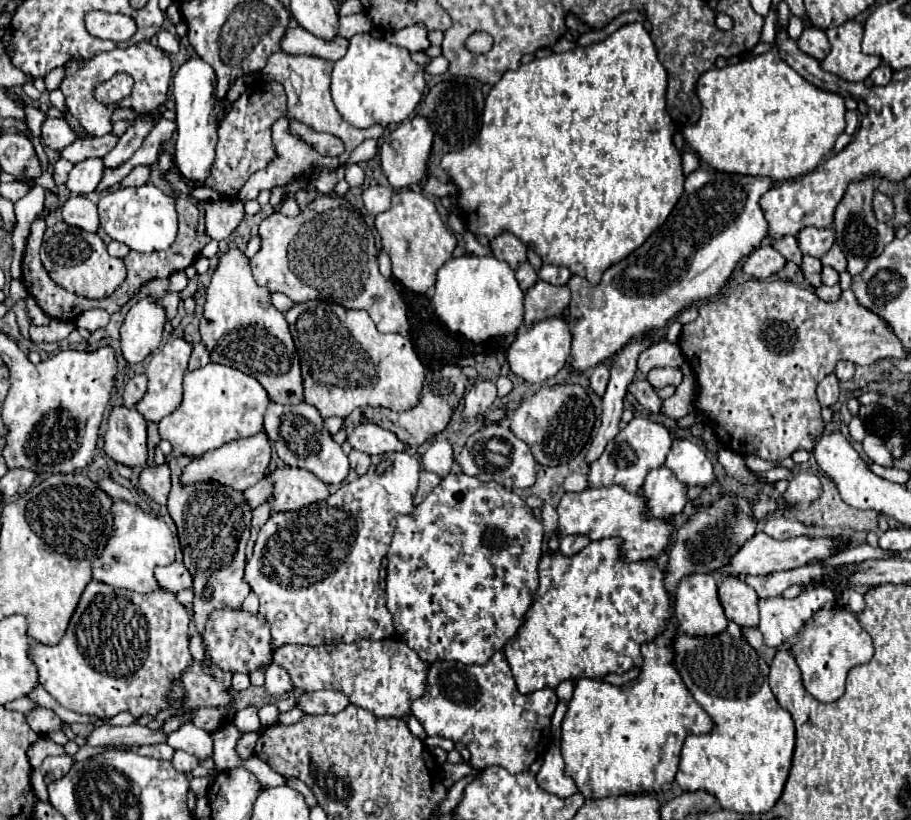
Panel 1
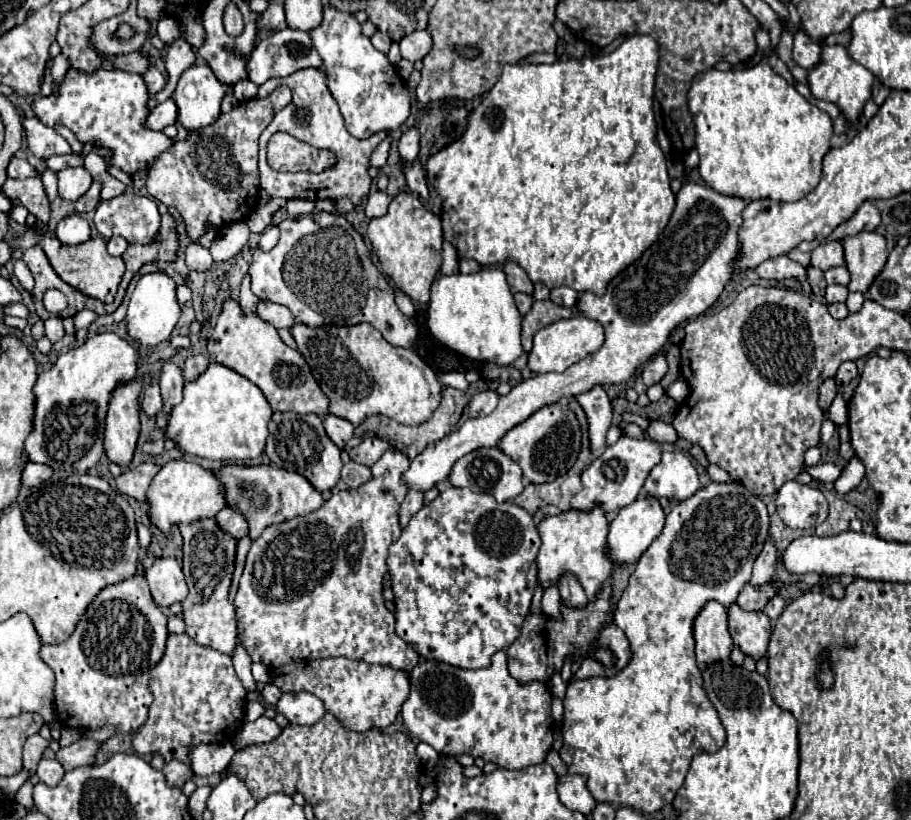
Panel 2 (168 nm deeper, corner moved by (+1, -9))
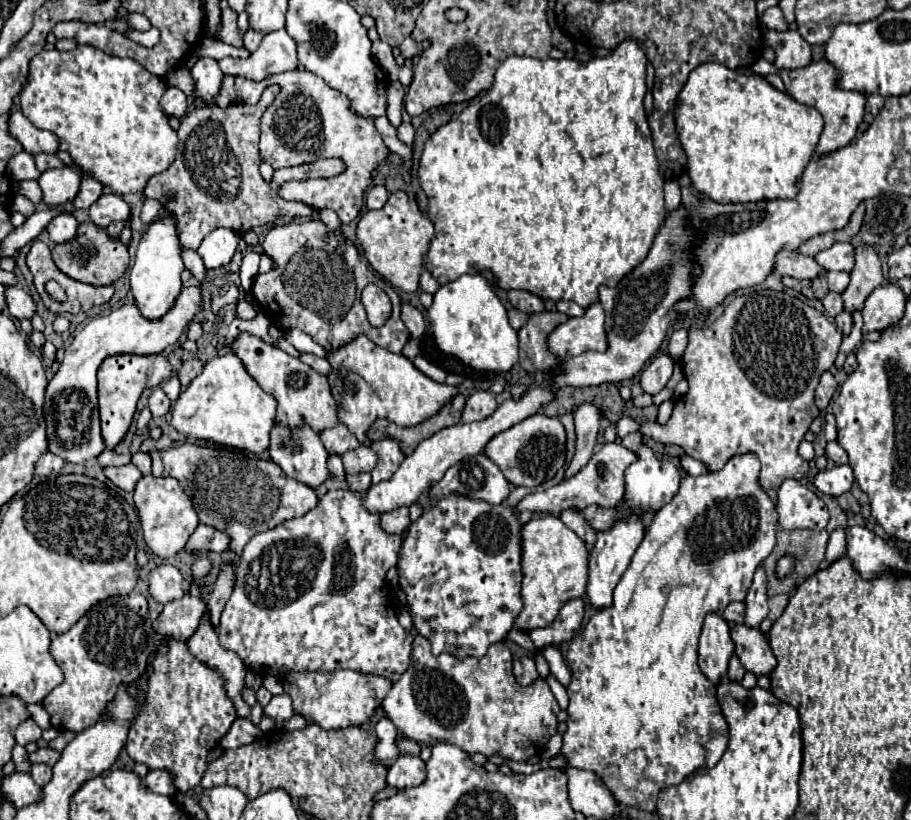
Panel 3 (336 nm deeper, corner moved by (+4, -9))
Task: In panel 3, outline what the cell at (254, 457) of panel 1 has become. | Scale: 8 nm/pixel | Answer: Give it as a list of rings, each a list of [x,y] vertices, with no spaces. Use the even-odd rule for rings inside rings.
[[[145,475],[139,479],[133,495],[135,495],[135,505],[139,511],[147,549],[151,549],[161,559],[179,553],[193,535],[195,527],[199,525],[199,515],[195,511],[195,505],[191,503],[191,497],[183,491],[181,483],[175,477]]]

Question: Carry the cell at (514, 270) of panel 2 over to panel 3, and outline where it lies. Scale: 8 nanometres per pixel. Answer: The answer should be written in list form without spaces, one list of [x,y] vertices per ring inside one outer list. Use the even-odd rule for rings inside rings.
[[[513,289],[513,291],[509,291],[509,301],[511,301],[513,307],[517,307],[517,309],[521,309],[525,313],[537,313],[537,311],[545,309],[541,297],[533,295],[529,291],[517,291],[517,289]]]

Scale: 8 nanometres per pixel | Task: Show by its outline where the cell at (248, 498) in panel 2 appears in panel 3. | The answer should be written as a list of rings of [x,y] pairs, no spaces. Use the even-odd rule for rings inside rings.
[[[183,443],[161,453],[165,473],[179,479],[185,493],[193,499],[199,511],[199,523],[217,527],[231,537],[229,549],[239,557],[247,541],[259,533],[281,525],[287,519],[305,515],[317,507],[317,495],[311,487],[287,477],[273,461],[251,457],[245,451],[231,447],[199,447]],[[275,489],[279,491],[279,503],[275,509]]]

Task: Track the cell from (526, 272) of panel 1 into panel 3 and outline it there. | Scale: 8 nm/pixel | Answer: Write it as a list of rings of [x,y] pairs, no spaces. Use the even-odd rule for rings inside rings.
[[[515,307],[509,309],[509,321],[511,321],[511,327],[513,327],[513,329],[521,329],[527,319],[529,319],[527,313],[523,313],[523,311],[515,309]]]

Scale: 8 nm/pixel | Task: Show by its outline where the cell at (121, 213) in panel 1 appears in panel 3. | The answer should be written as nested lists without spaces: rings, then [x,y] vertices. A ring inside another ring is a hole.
[[[105,193],[97,203],[89,207],[89,217],[101,229],[113,221],[127,223],[131,219],[131,205],[117,193]]]

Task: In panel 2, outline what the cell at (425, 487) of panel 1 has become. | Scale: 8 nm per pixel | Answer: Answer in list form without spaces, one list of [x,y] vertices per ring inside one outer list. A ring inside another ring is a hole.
[[[408,491],[408,493],[406,493],[406,497],[404,497],[402,505],[400,505],[400,513],[398,513],[398,517],[400,517],[400,527],[402,527],[402,529],[408,525],[410,517],[412,517],[416,511],[420,511],[422,505],[424,505],[424,503],[422,503],[422,491]]]

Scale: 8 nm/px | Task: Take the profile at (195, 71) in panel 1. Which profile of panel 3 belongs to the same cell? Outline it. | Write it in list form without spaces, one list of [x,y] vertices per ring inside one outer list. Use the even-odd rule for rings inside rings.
[[[201,57],[193,65],[191,75],[193,75],[193,81],[195,81],[195,89],[187,97],[187,103],[195,105],[195,101],[201,99],[203,105],[213,107],[215,97],[219,95],[221,85],[223,85],[223,75],[221,75],[221,69],[217,67],[217,61],[209,59],[209,57]]]

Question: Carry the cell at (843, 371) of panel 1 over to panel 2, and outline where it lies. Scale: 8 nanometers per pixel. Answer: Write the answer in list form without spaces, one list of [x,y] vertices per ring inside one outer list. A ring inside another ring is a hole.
[[[844,361],[836,373],[836,381],[850,383],[854,377],[858,377],[858,367],[854,361]]]

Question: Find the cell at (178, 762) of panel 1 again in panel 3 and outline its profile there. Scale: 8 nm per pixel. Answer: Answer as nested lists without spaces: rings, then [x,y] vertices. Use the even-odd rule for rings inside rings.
[[[155,769],[155,771],[149,771],[147,777],[145,777],[145,787],[149,787],[153,793],[159,793],[159,795],[173,795],[177,789],[173,785],[173,777],[169,771],[165,769]]]

